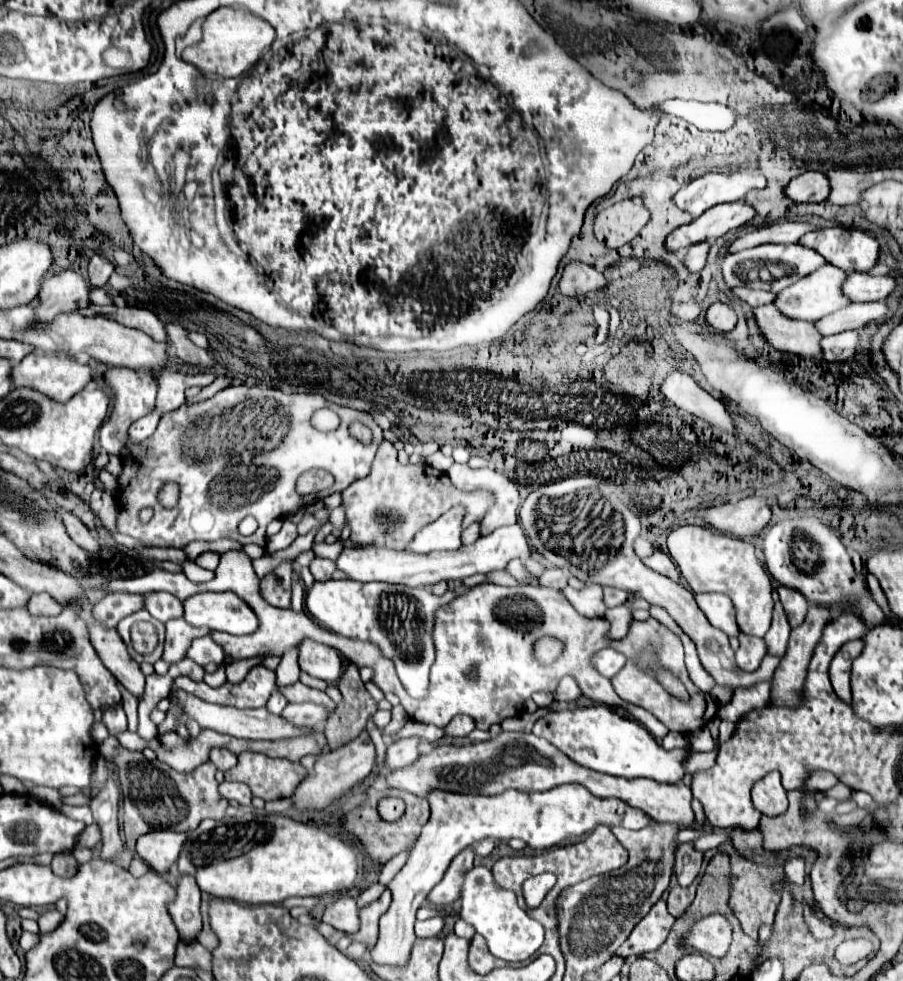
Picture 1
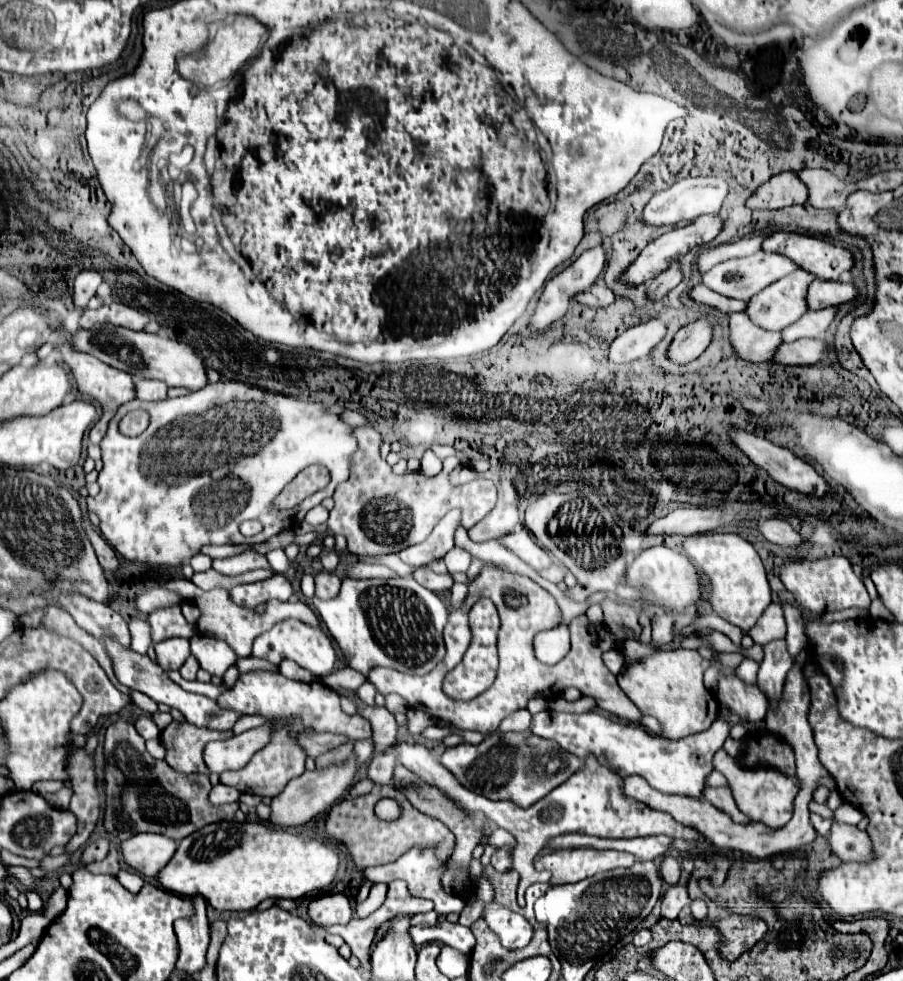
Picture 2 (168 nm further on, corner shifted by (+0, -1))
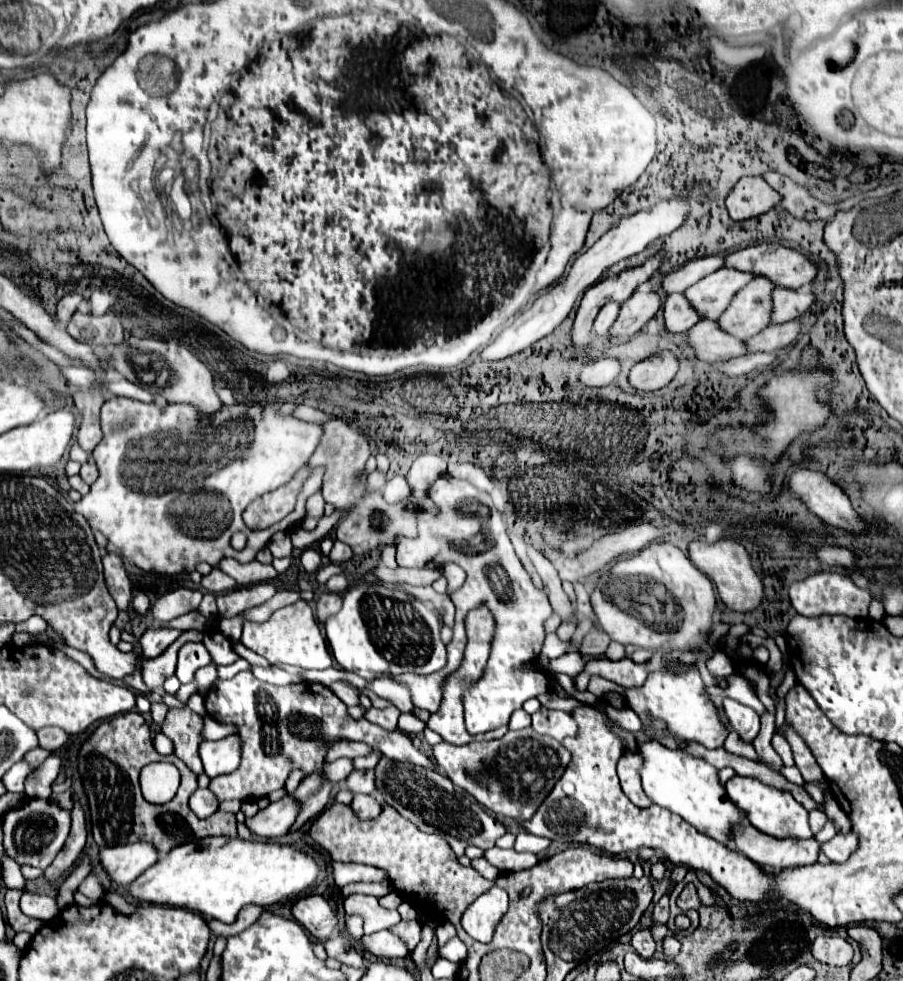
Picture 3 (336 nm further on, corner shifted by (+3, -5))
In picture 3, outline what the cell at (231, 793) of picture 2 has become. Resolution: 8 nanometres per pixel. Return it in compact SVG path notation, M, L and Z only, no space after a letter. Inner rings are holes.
M198 789L198 791L190 797L190 807L192 807L192 811L194 811L198 817L206 819L206 817L210 817L212 813L218 811L218 799L212 795L212 791L208 791L208 789Z

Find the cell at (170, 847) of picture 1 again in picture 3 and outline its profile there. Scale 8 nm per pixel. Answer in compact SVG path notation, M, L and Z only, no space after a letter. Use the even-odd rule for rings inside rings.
M146 841L106 847L100 851L102 867L116 883L122 885L134 883L156 861L158 861L158 851L152 843Z

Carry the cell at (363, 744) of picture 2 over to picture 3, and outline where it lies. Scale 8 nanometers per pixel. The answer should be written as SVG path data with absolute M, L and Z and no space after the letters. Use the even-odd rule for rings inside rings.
M338 759L334 763L326 763L326 767L330 767L330 779L334 779L334 785L346 781L348 775L354 771L352 759Z

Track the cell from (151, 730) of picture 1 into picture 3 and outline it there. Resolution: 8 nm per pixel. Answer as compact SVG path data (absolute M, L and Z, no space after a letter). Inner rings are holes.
M186 643L178 651L176 677L180 679L180 683L188 683L194 677L194 673L210 661L212 661L212 657L210 657L210 653L206 651L206 647L202 643Z

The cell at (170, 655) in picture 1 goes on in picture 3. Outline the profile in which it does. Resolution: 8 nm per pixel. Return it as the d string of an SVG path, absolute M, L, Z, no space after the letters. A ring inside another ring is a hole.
M184 631L162 655L154 659L144 659L142 661L142 679L144 683L154 691L154 687L162 687L162 683L174 675L176 671L176 659L178 659L178 649L188 643L188 641L202 641L200 631Z

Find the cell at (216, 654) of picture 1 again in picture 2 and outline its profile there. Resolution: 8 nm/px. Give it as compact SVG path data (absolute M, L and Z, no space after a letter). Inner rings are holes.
M195 633L191 639L191 653L197 655L197 661L201 669L205 669L211 675L223 677L223 673L235 663L233 649L227 647L227 643L219 639L213 639L209 635Z

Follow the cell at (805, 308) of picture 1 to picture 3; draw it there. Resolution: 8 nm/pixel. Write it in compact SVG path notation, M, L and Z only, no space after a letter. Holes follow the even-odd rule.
M766 277L748 283L738 295L734 295L730 307L718 319L722 329L738 339L750 339L764 331L772 323L774 289L776 285Z

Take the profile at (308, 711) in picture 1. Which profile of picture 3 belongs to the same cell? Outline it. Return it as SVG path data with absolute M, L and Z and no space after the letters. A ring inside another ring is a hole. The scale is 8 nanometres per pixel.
M238 735L224 737L220 741L206 741L200 747L204 773L212 779L238 769L242 761L242 739Z

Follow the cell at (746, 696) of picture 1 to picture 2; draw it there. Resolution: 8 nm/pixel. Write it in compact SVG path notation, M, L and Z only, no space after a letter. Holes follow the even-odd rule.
M541 711L533 715L531 731L539 737L555 739L565 751L571 751L577 757L585 757L595 753L603 757L607 765L617 771L621 777L627 775L641 775L647 783L661 791L685 797L703 797L705 779L713 771L713 755L721 749L723 741L729 737L729 725L723 719L717 719L711 729L671 741L659 735L649 735L641 727L613 723L597 711L587 713L557 713L557 711Z

